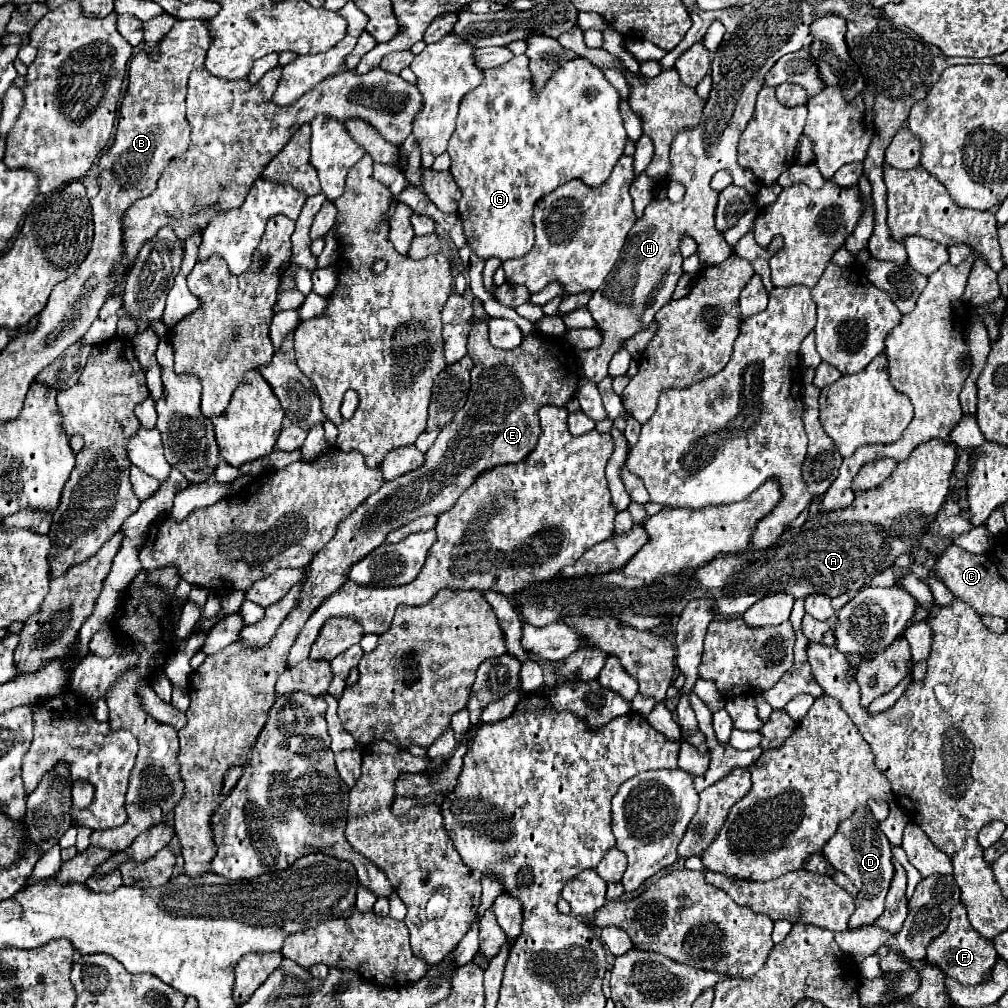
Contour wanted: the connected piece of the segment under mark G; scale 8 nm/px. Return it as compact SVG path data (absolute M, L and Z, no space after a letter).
M483 47L475 51L477 65L483 71L483 83L463 97L457 115L457 127L449 139L447 153L451 157L451 175L455 177L463 197L459 201L459 217L467 245L481 259L497 257L501 261L519 259L533 247L533 207L539 197L571 179L581 179L589 187L599 187L623 155L627 133L619 115L619 93L609 85L603 73L587 63L587 59L571 59L547 79L545 87L535 91L527 55L513 57L507 47Z

